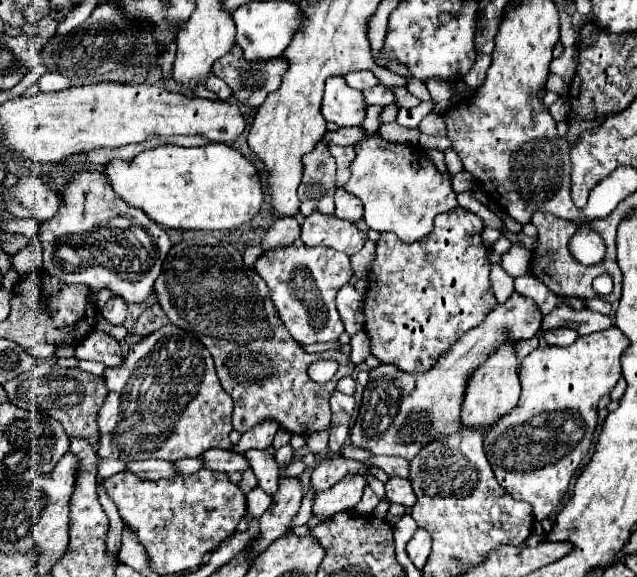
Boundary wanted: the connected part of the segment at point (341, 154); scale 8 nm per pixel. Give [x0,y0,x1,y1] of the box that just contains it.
[327,142,355,188]

